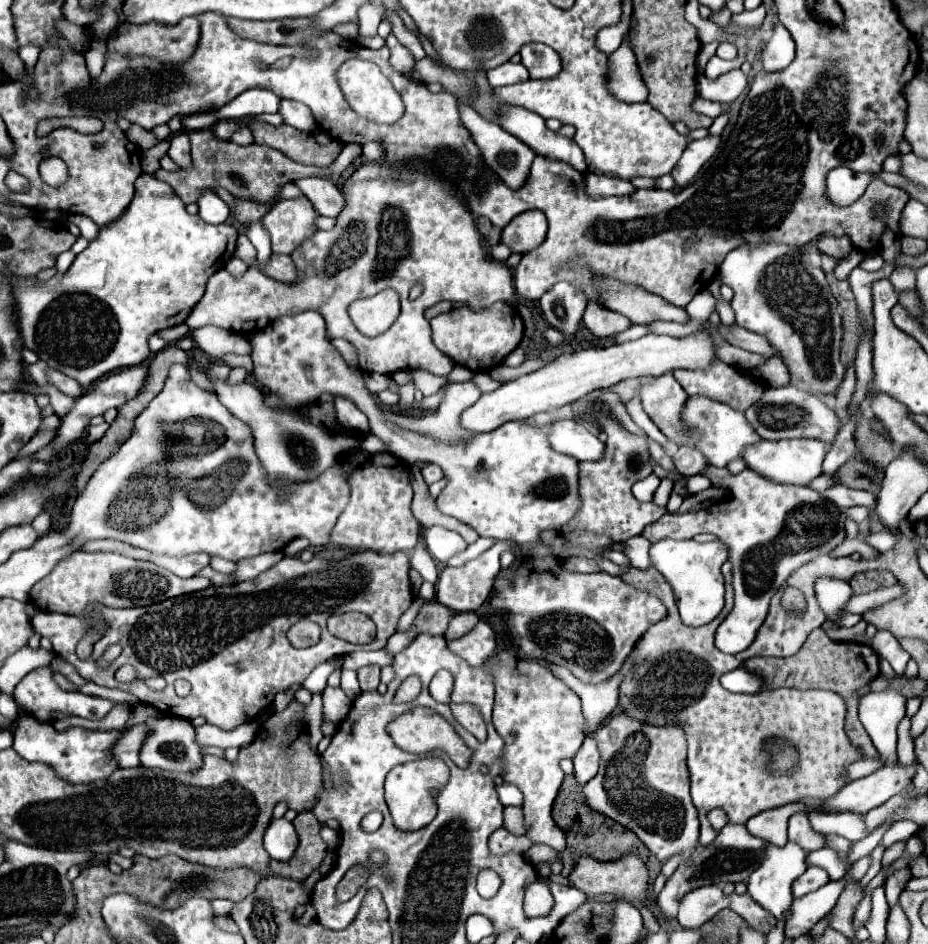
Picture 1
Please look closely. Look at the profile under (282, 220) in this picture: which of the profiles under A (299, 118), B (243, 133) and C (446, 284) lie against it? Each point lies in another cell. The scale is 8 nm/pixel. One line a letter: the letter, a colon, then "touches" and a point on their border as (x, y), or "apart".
A: apart
B: apart
C: touches (302, 241)

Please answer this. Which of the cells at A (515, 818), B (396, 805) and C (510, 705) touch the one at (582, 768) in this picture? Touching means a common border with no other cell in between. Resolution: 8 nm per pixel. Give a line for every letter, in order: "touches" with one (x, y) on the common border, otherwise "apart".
A: apart
B: apart
C: touches (579, 747)

